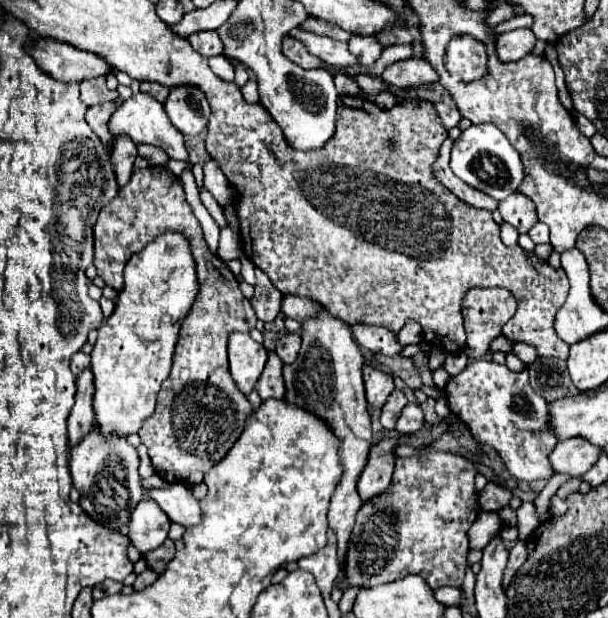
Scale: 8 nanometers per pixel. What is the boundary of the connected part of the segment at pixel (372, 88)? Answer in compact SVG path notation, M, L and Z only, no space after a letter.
M353 76L353 80L357 80L357 84L363 88L363 92L367 94L369 100L375 100L375 94L385 90L381 80L375 80L375 78L369 78L369 76Z

